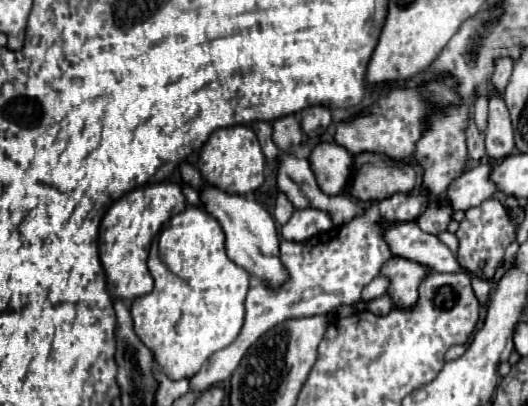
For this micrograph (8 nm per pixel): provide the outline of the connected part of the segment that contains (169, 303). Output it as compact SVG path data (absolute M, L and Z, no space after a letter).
M187 207L173 217L167 229L159 235L157 251L149 253L149 271L155 279L151 293L137 297L131 305L137 335L153 351L157 365L173 379L193 377L203 363L219 349L233 343L243 327L245 297L249 291L249 273L237 267L225 253L225 233L219 221L199 207Z

